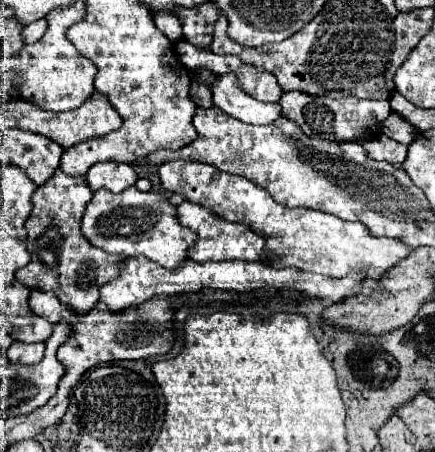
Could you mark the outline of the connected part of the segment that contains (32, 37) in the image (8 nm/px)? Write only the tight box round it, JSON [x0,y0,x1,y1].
[23,19,47,43]

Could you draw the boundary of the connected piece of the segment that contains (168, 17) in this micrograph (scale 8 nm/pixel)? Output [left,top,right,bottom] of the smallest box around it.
[151,11,183,41]

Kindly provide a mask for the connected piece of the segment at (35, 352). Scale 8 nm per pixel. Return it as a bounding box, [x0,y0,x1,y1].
[7,341,45,365]

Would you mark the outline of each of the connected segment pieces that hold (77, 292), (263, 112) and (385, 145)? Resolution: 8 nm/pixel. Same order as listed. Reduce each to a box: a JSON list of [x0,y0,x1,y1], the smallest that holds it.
[[17,169,127,313],[213,73,281,125],[357,135,407,165]]

